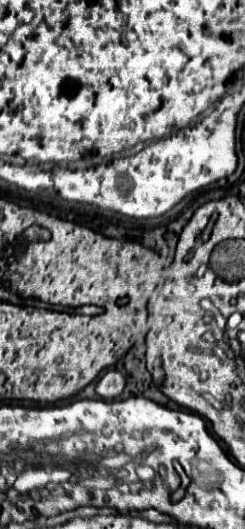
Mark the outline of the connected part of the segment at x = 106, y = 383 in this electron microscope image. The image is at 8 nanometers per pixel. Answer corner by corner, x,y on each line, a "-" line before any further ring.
107,371
103,377
101,377
101,381
97,383
97,393
99,393
99,397
103,397
103,399
115,399
115,397
119,397
121,393
123,393
123,389
125,389
125,377
119,373
119,371

